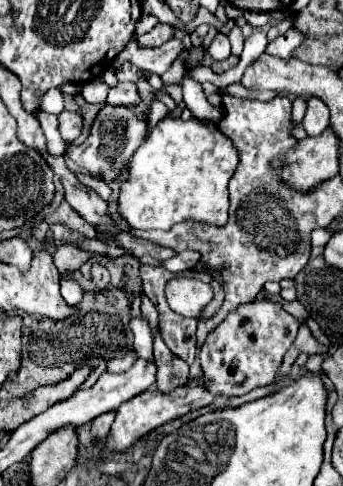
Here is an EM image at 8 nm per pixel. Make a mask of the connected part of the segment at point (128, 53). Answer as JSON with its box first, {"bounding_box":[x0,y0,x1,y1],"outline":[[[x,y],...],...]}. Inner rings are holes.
{"bounding_box":[111,39,184,75],"outline":[[[170,39],[168,43],[164,43],[156,49],[142,49],[142,47],[138,47],[136,41],[130,41],[130,45],[113,61],[111,70],[116,74],[124,61],[132,61],[134,65],[138,65],[150,73],[162,75],[164,71],[170,69],[170,65],[176,61],[176,57],[182,53],[182,49],[184,49],[184,45],[176,39]]]}

